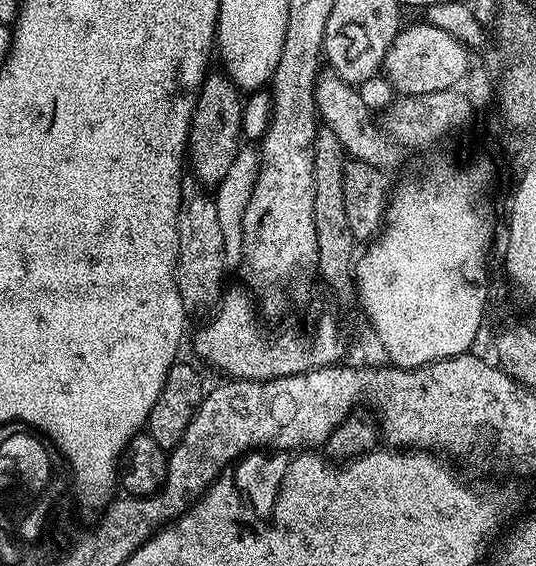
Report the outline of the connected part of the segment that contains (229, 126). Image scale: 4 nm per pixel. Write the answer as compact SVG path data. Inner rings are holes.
M209 73L204 76L204 83L196 95L196 111L192 115L192 126L188 128L187 158L190 160L190 171L196 182L203 183L205 188L214 189L226 177L230 165L234 165L234 157L242 146L240 122L244 116L244 99L239 87L223 73Z

